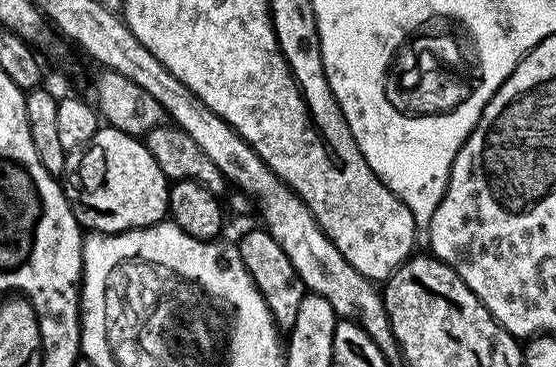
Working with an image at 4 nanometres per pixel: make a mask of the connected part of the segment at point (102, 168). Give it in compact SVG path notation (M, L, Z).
M103 125L77 158L78 162L69 163L64 175L64 189L79 226L99 235L118 234L155 225L167 217L171 183L164 172L160 172L160 164L156 164L152 152L148 152L145 141L133 134L120 132L114 126Z

